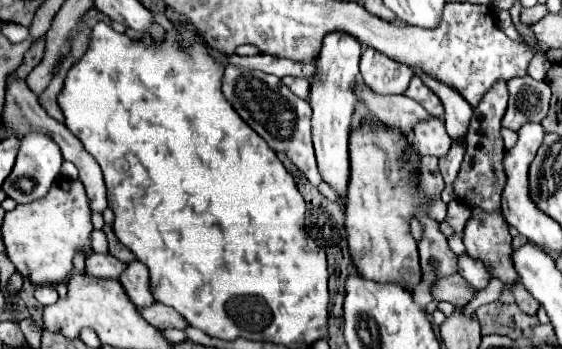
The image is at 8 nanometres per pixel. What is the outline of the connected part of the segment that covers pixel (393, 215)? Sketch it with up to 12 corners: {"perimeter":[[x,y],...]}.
{"perimeter":[[373,122],[349,134],[345,228],[355,268],[421,282],[409,222],[443,222],[419,154]]}

